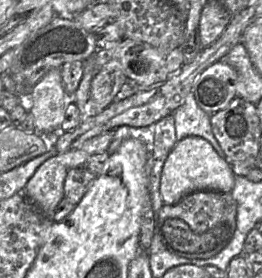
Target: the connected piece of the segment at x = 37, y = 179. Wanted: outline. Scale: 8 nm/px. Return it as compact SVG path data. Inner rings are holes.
M109 130L85 141L80 147L65 153L56 154L46 160L27 182L24 190L18 193L24 195L32 201L42 213L50 220L53 220L58 203L64 198L64 181L67 173L76 167L84 166L89 157L107 151L113 140L114 130Z

